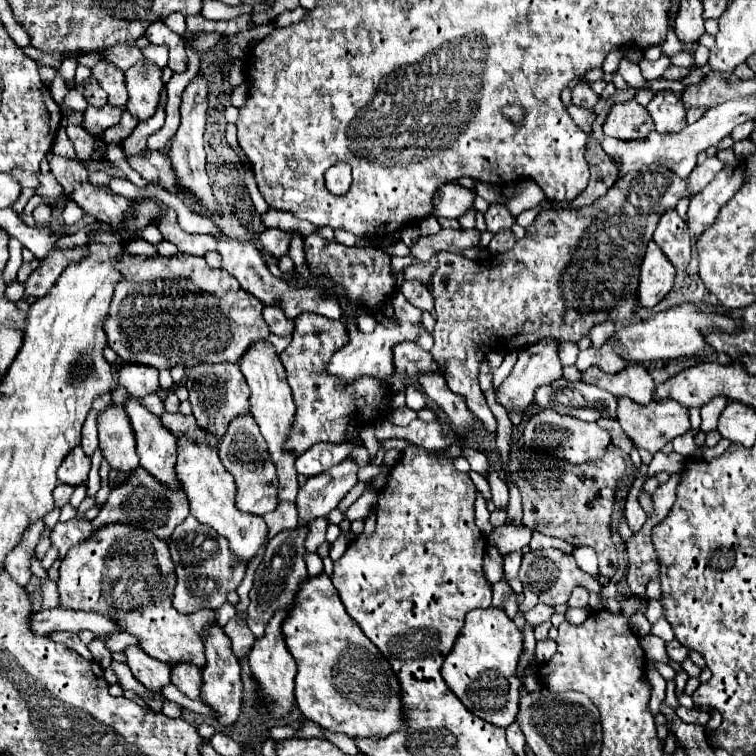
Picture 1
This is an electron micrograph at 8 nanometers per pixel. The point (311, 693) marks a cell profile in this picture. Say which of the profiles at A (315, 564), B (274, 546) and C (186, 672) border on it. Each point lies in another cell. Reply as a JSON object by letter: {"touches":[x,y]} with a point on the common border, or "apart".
{"A":{"touches":[316,574]},"B":{"touches":[296,591]},"C":"apart"}

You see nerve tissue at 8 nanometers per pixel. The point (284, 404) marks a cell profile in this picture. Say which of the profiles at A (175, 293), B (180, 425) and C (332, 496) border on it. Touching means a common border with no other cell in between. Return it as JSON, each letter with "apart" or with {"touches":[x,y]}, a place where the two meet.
{"A":{"touches":[248,348]},"B":"apart","C":{"touches":[297,494]}}

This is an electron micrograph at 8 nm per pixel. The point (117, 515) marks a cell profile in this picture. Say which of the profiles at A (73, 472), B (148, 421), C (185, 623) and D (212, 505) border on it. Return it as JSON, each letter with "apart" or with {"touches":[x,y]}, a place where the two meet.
{"A":"apart","B":{"touches":[158,479]},"C":{"touches":[133,525]},"D":{"touches":[186,498]}}

